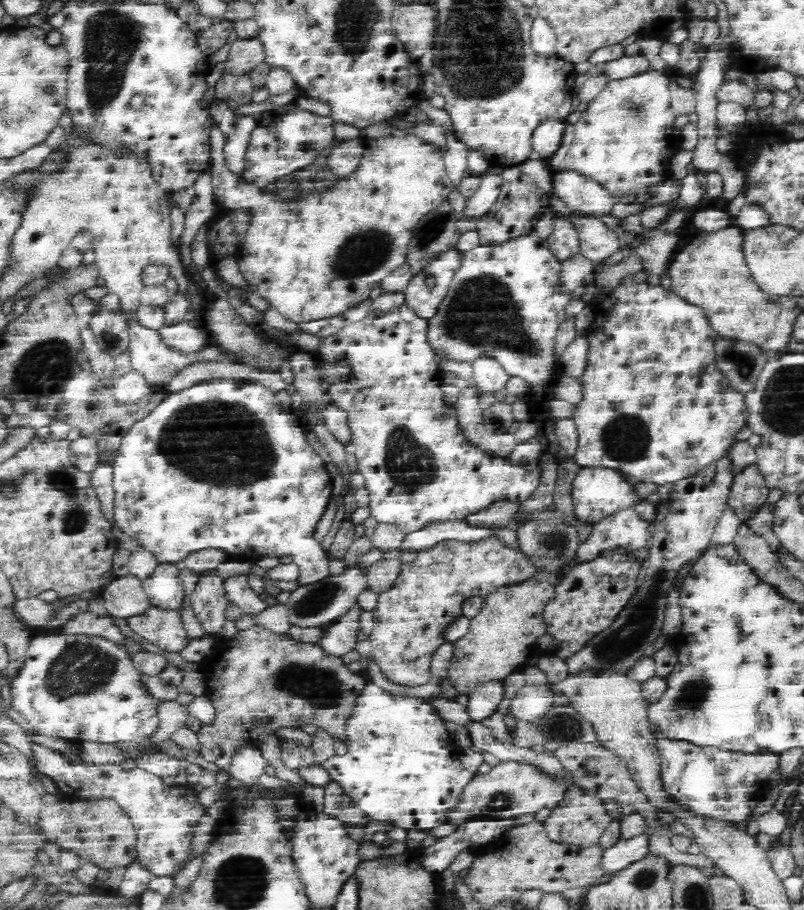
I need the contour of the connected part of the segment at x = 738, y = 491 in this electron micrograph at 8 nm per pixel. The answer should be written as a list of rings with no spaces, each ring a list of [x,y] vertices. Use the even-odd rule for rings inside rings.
[[[754,464],[734,476],[727,505],[746,522],[767,502],[769,492]]]

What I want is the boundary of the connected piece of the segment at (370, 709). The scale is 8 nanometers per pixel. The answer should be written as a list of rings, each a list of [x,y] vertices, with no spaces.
[[[368,680],[362,690],[358,691],[354,708],[351,710],[350,716],[346,719],[344,725],[345,744],[347,746],[346,754],[334,755],[328,761],[321,762],[327,771],[332,775],[334,782],[342,787],[342,792],[350,798],[354,806],[362,811],[362,814],[369,818],[370,822],[386,822],[386,826],[392,828],[404,828],[406,831],[430,831],[438,828],[440,824],[446,822],[446,812],[448,812],[457,802],[462,789],[468,784],[474,773],[466,770],[460,762],[459,756],[461,750],[456,746],[455,741],[450,737],[450,732],[446,730],[444,719],[438,715],[437,710],[430,705],[425,699],[420,697],[410,697],[410,695],[393,695],[390,691],[382,689],[372,681]]]

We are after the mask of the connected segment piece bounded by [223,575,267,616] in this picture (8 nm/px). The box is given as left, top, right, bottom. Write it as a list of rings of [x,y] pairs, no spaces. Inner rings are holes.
[[[238,575],[223,582],[225,595],[229,602],[236,603],[241,613],[248,616],[257,616],[266,610],[266,601],[262,601],[259,593],[248,585],[248,575]]]

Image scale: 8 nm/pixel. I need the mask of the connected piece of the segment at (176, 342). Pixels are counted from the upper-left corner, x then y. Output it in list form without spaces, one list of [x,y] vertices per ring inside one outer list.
[[[180,322],[174,326],[160,328],[162,340],[174,351],[182,355],[195,354],[209,345],[210,335],[202,327],[194,327],[188,323]]]

